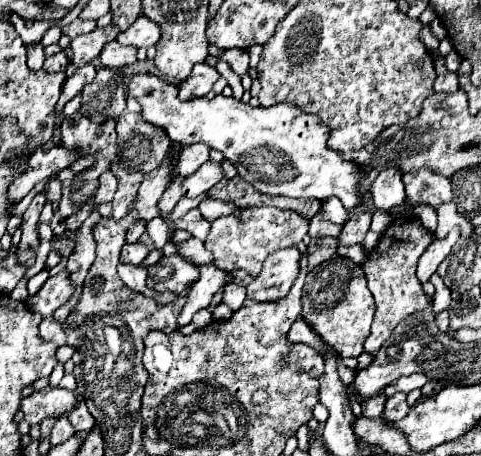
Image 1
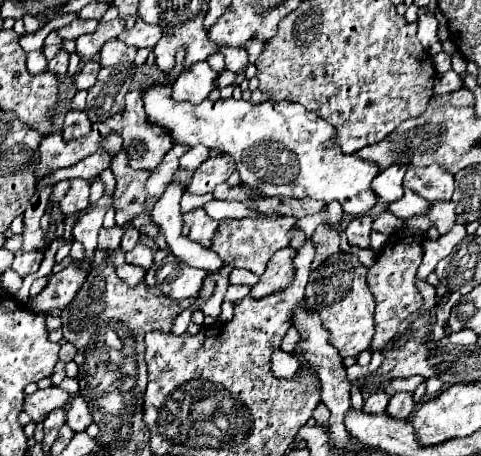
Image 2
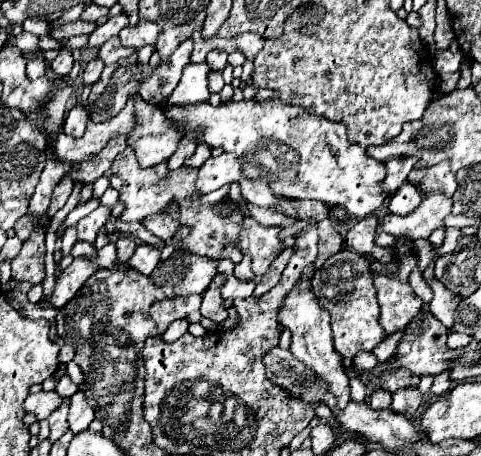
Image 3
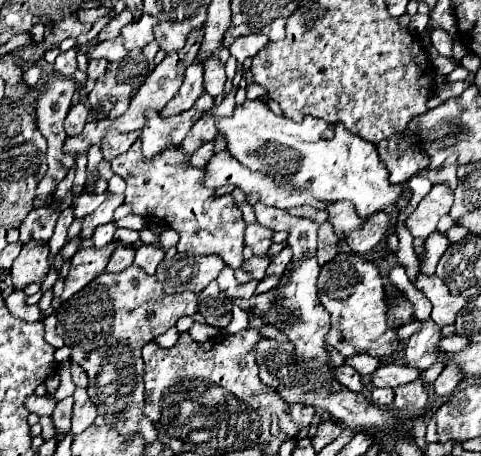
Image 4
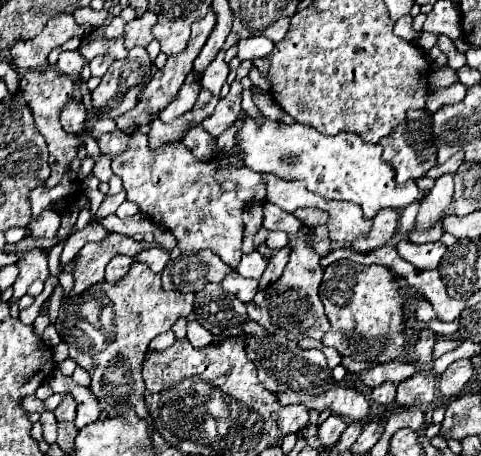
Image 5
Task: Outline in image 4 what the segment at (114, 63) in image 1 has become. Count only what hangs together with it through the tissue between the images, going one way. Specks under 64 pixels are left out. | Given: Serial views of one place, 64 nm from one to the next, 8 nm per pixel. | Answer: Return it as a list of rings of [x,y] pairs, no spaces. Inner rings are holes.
[[[120,36],[114,38],[114,40],[98,42],[98,44],[94,44],[94,46],[90,46],[90,48],[86,50],[86,56],[88,56],[88,58],[106,58],[106,60],[110,60],[110,62],[122,60],[126,54],[128,54],[128,50],[124,48]]]

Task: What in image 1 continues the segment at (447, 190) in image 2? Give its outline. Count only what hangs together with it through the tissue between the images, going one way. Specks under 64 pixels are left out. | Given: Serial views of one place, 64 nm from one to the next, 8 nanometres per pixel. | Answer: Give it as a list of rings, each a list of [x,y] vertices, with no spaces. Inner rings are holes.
[[[428,168],[408,172],[402,180],[406,186],[406,196],[412,204],[424,202],[432,208],[438,208],[440,204],[452,200],[450,178],[440,176],[438,172],[428,172]]]

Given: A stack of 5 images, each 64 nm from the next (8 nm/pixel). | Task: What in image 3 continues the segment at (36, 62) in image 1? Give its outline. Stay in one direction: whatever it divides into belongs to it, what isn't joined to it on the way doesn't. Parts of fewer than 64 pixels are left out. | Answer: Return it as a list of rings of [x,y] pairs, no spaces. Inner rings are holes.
[[[32,57],[26,64],[26,74],[31,80],[42,77],[46,72],[46,61],[39,57]]]

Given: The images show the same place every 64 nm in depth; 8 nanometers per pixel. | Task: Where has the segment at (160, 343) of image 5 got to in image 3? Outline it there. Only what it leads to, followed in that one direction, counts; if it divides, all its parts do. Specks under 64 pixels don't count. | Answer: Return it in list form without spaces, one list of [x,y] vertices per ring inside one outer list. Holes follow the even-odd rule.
[[[178,320],[178,322],[174,322],[174,324],[162,334],[162,340],[164,340],[164,342],[176,342],[186,330],[188,330],[188,322],[186,322],[186,320]]]

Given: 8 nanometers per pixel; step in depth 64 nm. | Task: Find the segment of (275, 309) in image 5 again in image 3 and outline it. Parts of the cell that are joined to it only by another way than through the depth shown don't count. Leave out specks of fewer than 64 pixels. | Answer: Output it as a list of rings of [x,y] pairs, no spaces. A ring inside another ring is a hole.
[[[314,264],[308,266],[308,270],[302,272],[300,280],[296,282],[296,288],[288,292],[284,298],[284,304],[280,306],[280,326],[288,328],[292,332],[292,354],[302,360],[308,368],[312,368],[320,378],[324,378],[330,384],[330,392],[336,396],[338,406],[344,408],[350,400],[350,386],[348,386],[348,376],[344,372],[344,366],[340,362],[340,354],[334,350],[332,344],[332,332],[330,332],[330,316],[326,314],[324,308],[316,302],[316,296],[312,296],[312,276],[316,268]]]

